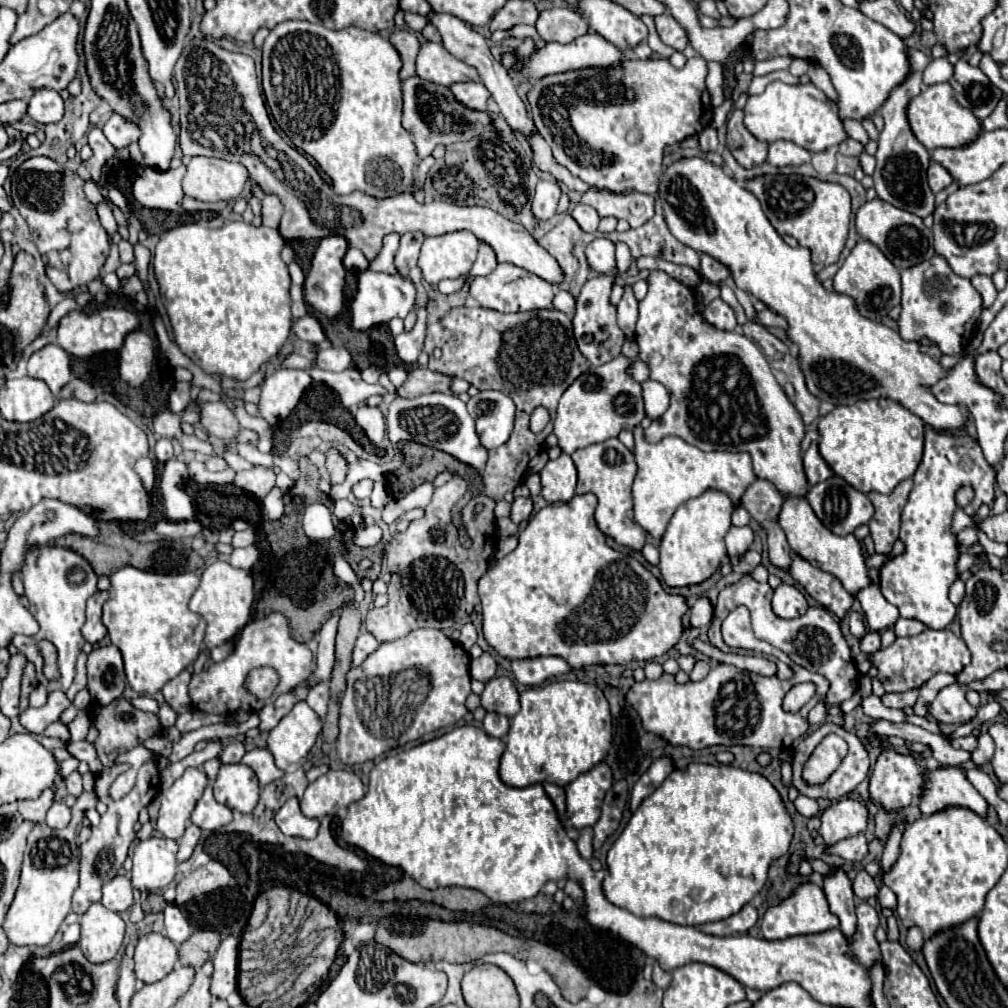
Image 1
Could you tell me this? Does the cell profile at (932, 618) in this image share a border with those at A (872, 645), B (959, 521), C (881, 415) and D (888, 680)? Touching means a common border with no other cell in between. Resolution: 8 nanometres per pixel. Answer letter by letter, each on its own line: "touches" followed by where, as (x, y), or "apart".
A: apart
B: touches (950, 525)
C: touches (922, 450)
D: touches (936, 629)

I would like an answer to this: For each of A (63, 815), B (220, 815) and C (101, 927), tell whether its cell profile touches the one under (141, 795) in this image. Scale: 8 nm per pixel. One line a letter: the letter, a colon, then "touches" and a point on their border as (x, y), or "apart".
A: apart
B: apart
C: touches (89, 906)

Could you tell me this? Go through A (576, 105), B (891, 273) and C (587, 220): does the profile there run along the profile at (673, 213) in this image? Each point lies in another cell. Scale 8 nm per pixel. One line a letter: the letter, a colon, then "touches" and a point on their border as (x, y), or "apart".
A: touches (658, 183)
B: touches (855, 307)
C: apart

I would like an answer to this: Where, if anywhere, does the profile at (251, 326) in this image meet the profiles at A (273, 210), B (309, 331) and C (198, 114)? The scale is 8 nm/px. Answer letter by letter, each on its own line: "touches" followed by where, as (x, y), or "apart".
A: touches (269, 226)
B: touches (290, 328)
C: touches (281, 235)

